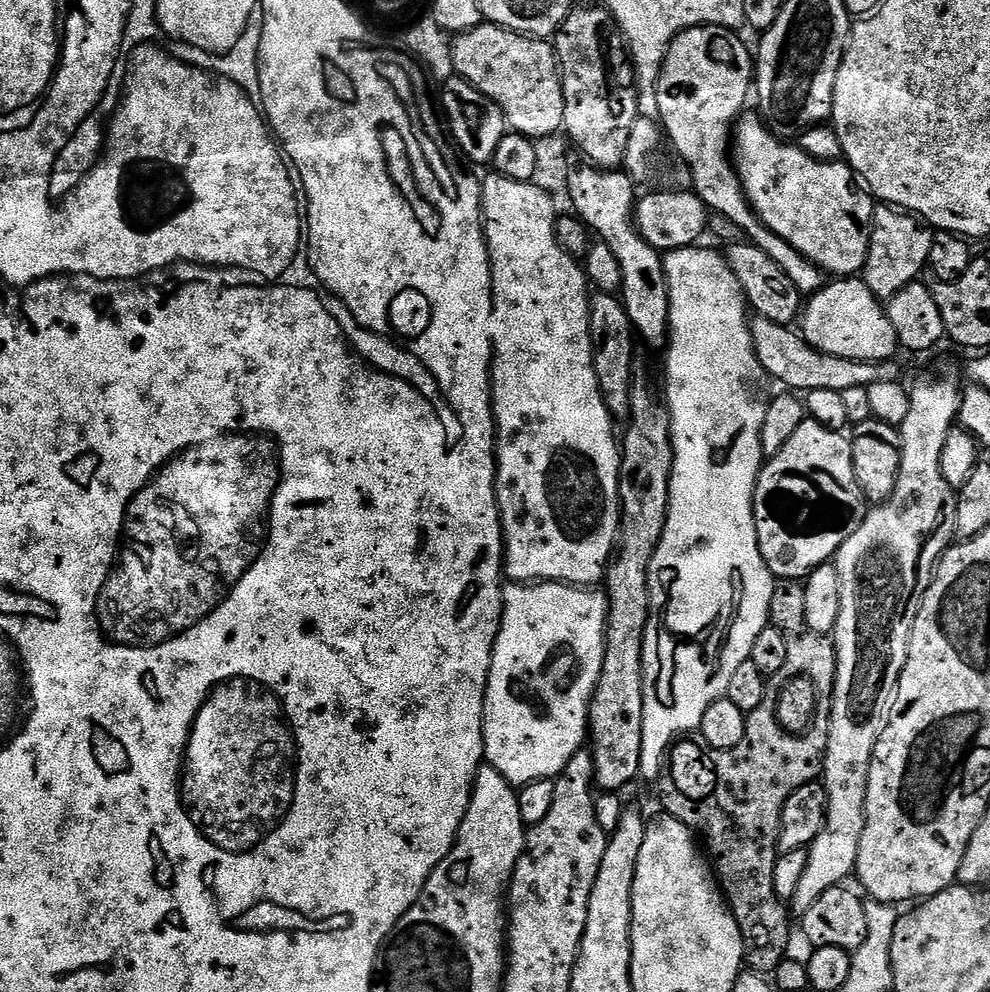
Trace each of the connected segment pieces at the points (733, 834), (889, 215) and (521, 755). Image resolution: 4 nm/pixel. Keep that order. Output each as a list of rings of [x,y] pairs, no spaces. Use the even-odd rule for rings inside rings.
[[[780,580],[776,585],[774,594],[770,598],[770,614],[768,615],[768,619],[773,625],[779,626],[784,632],[784,637],[786,638],[786,666],[782,666],[780,673],[768,680],[768,689],[762,698],[762,706],[758,706],[758,710],[747,713],[748,721],[746,722],[746,734],[742,734],[742,742],[738,742],[738,746],[734,746],[730,750],[718,750],[717,748],[707,747],[703,743],[697,742],[695,739],[692,741],[692,738],[677,739],[666,753],[664,767],[660,770],[660,778],[658,781],[658,787],[660,787],[660,804],[664,807],[661,809],[663,809],[667,815],[678,818],[678,822],[682,822],[685,826],[691,828],[693,833],[698,837],[699,843],[702,845],[703,851],[710,861],[711,871],[714,873],[715,879],[722,889],[722,895],[728,907],[732,909],[732,917],[738,922],[738,930],[742,934],[742,950],[744,951],[745,965],[757,974],[772,973],[778,966],[778,962],[785,959],[786,952],[784,952],[784,947],[788,944],[788,916],[790,917],[790,912],[786,907],[785,901],[777,898],[773,886],[774,866],[776,865],[778,855],[776,839],[780,833],[782,806],[786,806],[786,798],[790,798],[790,794],[794,794],[794,790],[798,790],[798,786],[806,786],[807,784],[821,779],[824,755],[828,749],[828,726],[832,722],[832,708],[826,708],[826,710],[822,710],[822,714],[820,714],[820,718],[818,718],[814,730],[812,730],[810,734],[804,734],[804,732],[796,732],[798,728],[788,728],[788,726],[782,722],[782,718],[780,718],[780,700],[782,700],[784,690],[788,690],[790,684],[794,682],[808,682],[810,688],[812,688],[812,706],[814,706],[814,698],[816,698],[818,694],[832,694],[834,686],[836,685],[835,643],[833,643],[828,636],[820,636],[817,632],[809,630],[804,621],[805,618],[806,598],[804,597],[803,583],[795,580]]]
[[[880,206],[873,211],[870,246],[862,279],[881,302],[891,300],[898,290],[913,283],[919,277],[916,275],[928,268],[933,235],[933,229],[915,214],[891,206]]]
[[[508,582],[503,585],[503,589],[504,613],[500,619],[498,638],[494,642],[494,650],[492,651],[492,665],[490,666],[490,674],[488,675],[486,698],[484,699],[484,759],[494,770],[498,770],[498,774],[502,774],[502,778],[506,778],[509,784],[513,786],[523,786],[529,784],[530,782],[534,782],[535,780],[551,780],[559,776],[561,770],[566,766],[566,762],[570,762],[570,758],[574,758],[574,754],[581,751],[581,749],[585,747],[586,737],[588,736],[588,707],[592,701],[592,695],[596,689],[596,683],[600,677],[602,662],[604,661],[604,629],[608,622],[608,597],[603,591],[593,590],[588,586],[562,584],[559,582]]]

